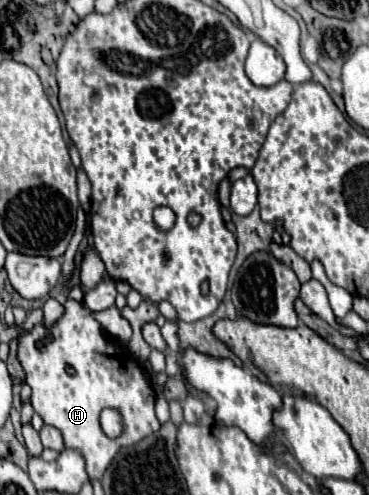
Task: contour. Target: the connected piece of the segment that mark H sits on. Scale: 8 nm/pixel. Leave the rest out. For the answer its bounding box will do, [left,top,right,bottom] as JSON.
[18,299,160,479]

